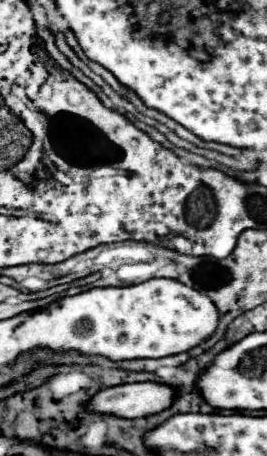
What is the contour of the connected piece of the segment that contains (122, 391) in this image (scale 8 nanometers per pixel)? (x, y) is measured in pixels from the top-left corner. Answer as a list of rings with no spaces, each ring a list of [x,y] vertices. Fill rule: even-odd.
[[[135,382],[99,390],[87,408],[91,412],[115,414],[121,418],[143,418],[167,410],[173,398],[177,398],[173,386],[161,386],[161,382]]]

